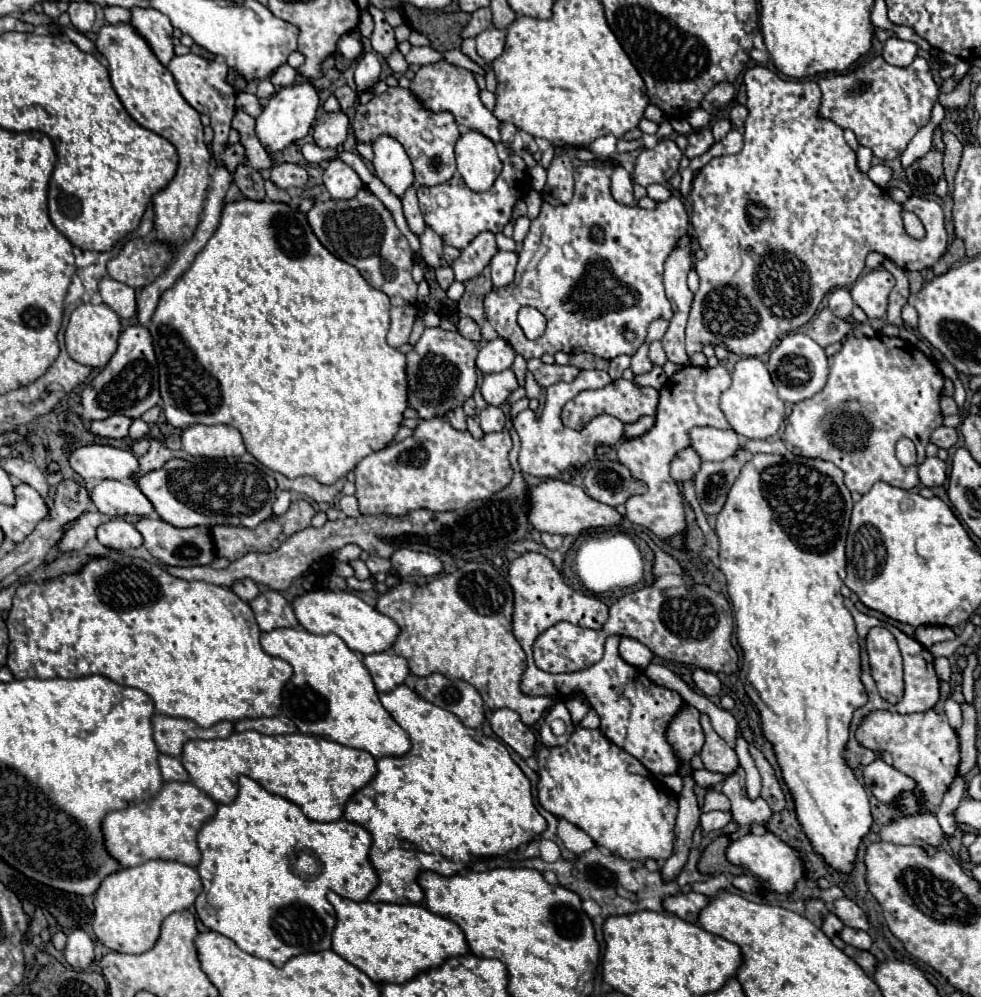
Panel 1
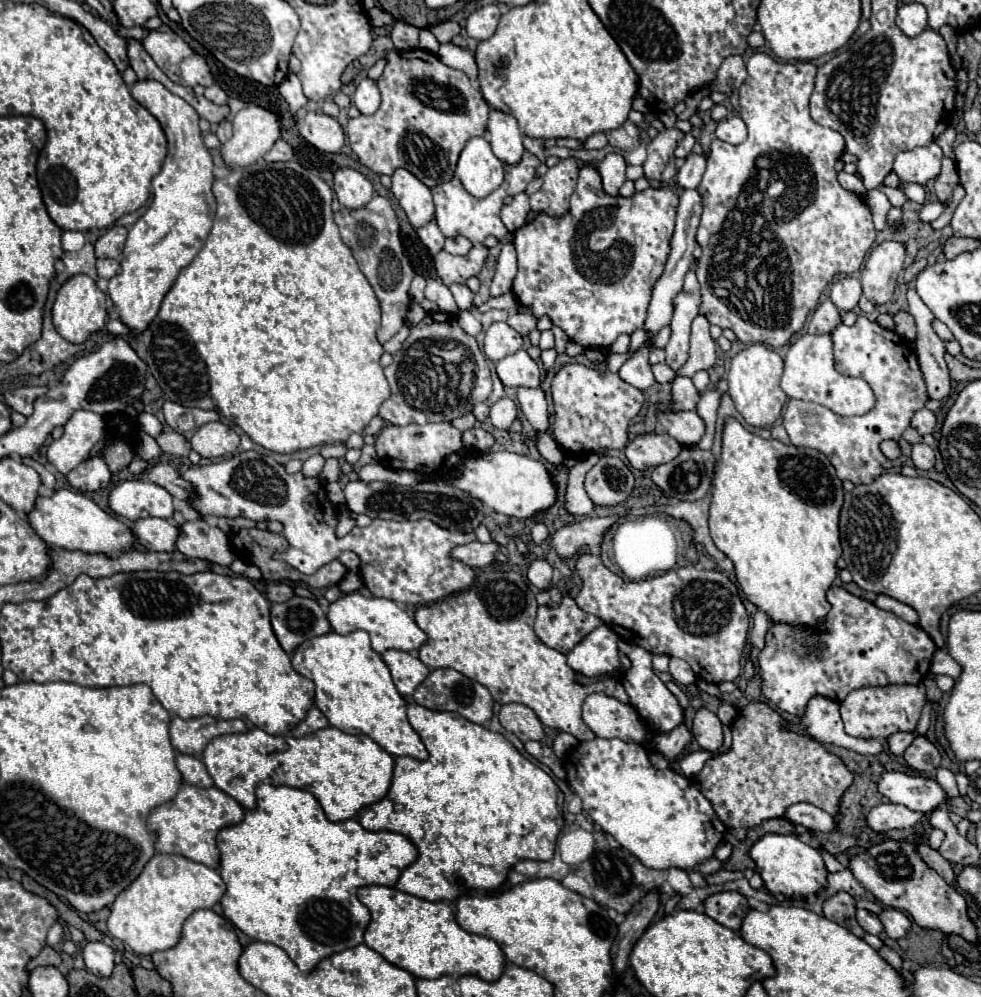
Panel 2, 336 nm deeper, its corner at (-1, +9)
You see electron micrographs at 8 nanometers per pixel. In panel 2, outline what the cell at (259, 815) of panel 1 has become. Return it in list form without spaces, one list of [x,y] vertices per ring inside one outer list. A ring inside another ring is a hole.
[[[262,784],[256,788],[258,806],[244,812],[244,820],[226,826],[218,832],[216,846],[220,850],[220,878],[226,884],[226,894],[220,900],[224,916],[246,936],[282,948],[290,960],[310,972],[320,960],[362,944],[364,930],[370,922],[370,912],[356,898],[360,886],[380,884],[394,886],[406,866],[418,852],[414,844],[396,832],[370,832],[358,820],[330,822],[318,800],[300,788]]]

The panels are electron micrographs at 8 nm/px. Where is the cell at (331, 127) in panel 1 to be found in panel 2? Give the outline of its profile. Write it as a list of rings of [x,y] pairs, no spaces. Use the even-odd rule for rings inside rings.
[[[308,112],[298,126],[300,136],[322,152],[340,152],[344,146],[344,130],[336,118],[322,112]]]

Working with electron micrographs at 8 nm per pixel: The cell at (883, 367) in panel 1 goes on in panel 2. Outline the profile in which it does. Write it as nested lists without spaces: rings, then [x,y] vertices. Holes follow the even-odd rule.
[[[858,316],[854,326],[836,326],[832,332],[832,342],[836,370],[840,374],[860,376],[870,384],[876,394],[874,410],[866,412],[864,416],[846,418],[814,402],[790,400],[782,416],[782,424],[794,446],[806,446],[826,454],[836,468],[840,480],[850,480],[854,484],[870,484],[886,470],[904,466],[910,458],[912,446],[900,444],[902,456],[898,460],[886,460],[880,452],[880,442],[884,438],[900,440],[902,432],[910,426],[910,418],[928,402],[926,384],[910,342],[896,332],[878,326],[866,316]]]

